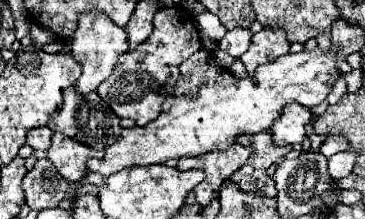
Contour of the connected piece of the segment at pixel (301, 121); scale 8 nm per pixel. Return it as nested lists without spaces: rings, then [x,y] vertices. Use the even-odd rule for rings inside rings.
[[[291,103],[283,109],[281,117],[275,121],[275,125],[271,127],[275,145],[295,145],[295,143],[303,143],[307,135],[307,125],[309,125],[309,109],[299,105],[299,103]]]

